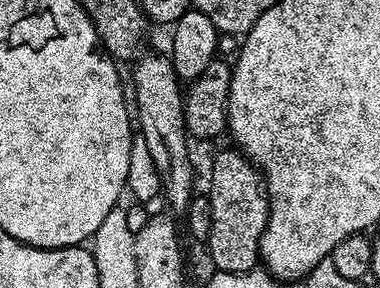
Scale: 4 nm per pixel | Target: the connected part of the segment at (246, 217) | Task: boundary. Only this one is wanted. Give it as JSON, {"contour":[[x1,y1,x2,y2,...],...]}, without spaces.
{"contour":[[240,151,221,152,209,172,207,195,211,202,209,260,219,272,252,272,258,267,261,235,269,221,269,198,265,181]]}

